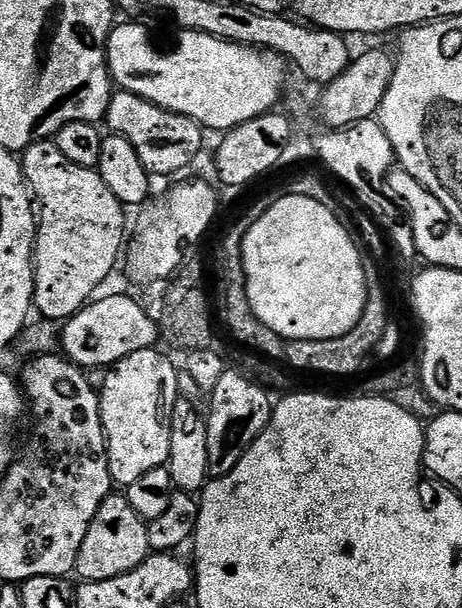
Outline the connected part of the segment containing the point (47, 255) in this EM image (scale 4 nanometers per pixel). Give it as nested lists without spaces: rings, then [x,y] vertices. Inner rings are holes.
[[[44,141],[35,143],[32,147],[28,147],[26,151],[22,152],[21,162],[23,164],[23,178],[28,188],[30,188],[38,198],[39,195],[43,198],[43,207],[41,203],[37,211],[37,230],[35,232],[35,302],[33,307],[42,318],[66,321],[72,319],[82,307],[86,307],[88,303],[92,302],[93,296],[96,294],[94,291],[110,277],[111,270],[115,267],[115,262],[117,262],[118,259],[120,262],[121,252],[125,247],[125,235],[123,239],[123,230],[127,227],[127,219],[123,216],[123,214],[125,214],[125,208],[122,203],[117,201],[117,197],[113,197],[113,192],[109,190],[109,185],[105,185],[105,181],[99,176],[96,168],[73,165],[69,161],[69,157],[65,157],[65,153],[61,153],[61,149],[55,147],[54,142]]]

